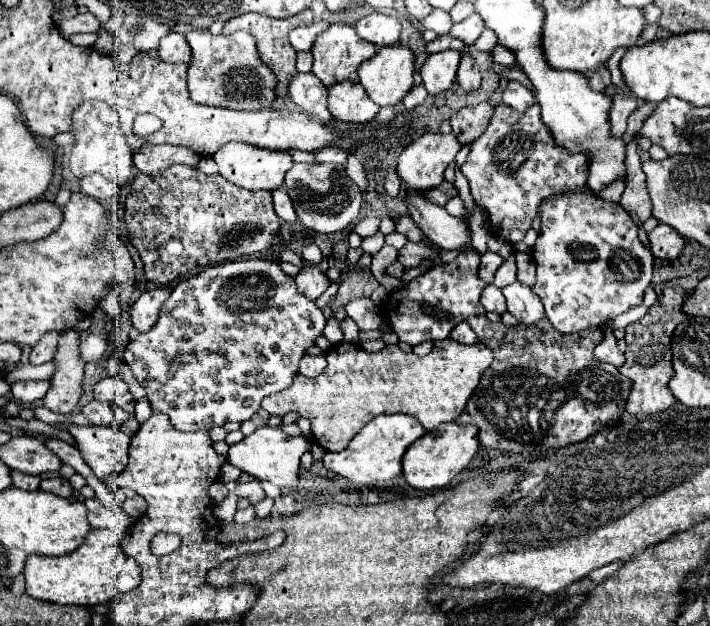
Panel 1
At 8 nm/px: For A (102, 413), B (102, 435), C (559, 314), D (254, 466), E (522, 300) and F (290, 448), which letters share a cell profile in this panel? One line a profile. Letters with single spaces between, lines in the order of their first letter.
A
B
C
D F
E

